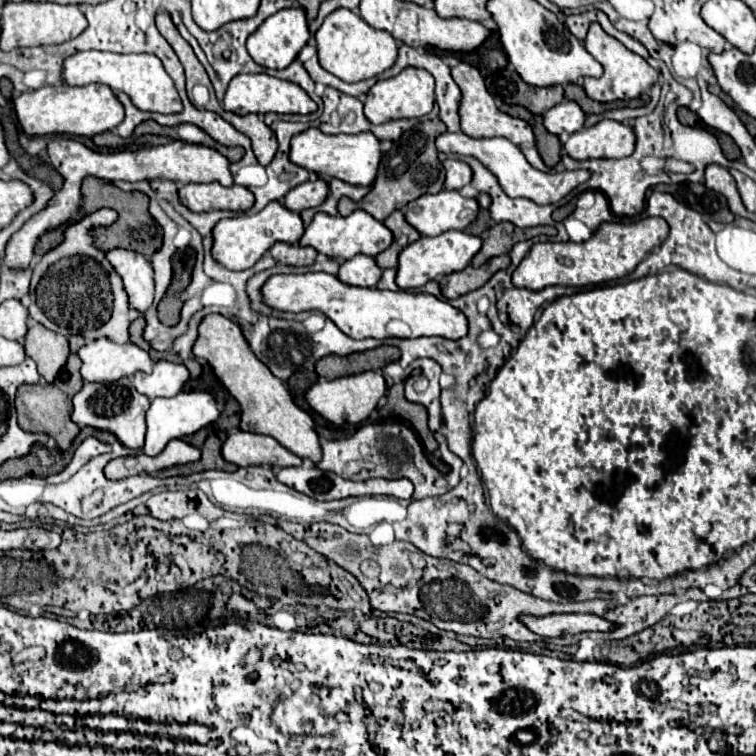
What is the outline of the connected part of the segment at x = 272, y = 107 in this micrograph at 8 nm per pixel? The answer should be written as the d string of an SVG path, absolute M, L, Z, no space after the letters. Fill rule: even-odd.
M239 74L229 82L229 88L223 98L223 108L227 112L235 112L239 116L245 114L311 114L317 110L317 104L301 90L297 84L279 80L269 74Z

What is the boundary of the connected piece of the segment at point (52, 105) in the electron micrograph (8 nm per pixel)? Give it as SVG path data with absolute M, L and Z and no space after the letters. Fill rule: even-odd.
M105 84L89 86L43 86L37 90L23 92L13 98L13 108L17 120L25 134L47 136L47 134L73 134L73 136L95 136L113 130L125 116L121 102L115 98L113 90Z

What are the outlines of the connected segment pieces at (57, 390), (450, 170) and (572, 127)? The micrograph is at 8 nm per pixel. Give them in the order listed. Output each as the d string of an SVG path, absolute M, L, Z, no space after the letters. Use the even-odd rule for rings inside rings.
M71 336L69 338L69 348L71 348L71 354L69 354L69 360L65 364L65 368L61 370L61 376L57 376L57 380L53 384L35 384L35 386L29 386L29 384L23 384L17 388L17 398L15 398L15 408L17 408L17 418L19 418L19 426L25 430L25 432L43 432L47 436L53 436L59 450L61 452L67 452L73 438L79 434L79 426L71 422L71 398L81 390L83 386L83 380L81 380L81 374L79 374L79 368L81 368L81 360L77 356L77 350L85 344L85 340L81 336Z
M445 160L445 188L447 190L461 190L471 180L471 168L459 160Z
M563 100L561 104L553 106L551 110L547 110L543 114L545 128L555 136L559 136L563 132L573 134L583 128L583 122L585 122L583 110L579 108L577 102L571 102L571 100Z

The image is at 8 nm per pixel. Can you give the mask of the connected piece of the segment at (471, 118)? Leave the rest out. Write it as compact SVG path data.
M461 62L457 66L451 68L451 76L455 80L455 84L461 88L463 92L463 98L461 98L461 104L459 104L459 116L461 116L461 132L465 132L467 136L473 136L473 138L491 138L491 136L503 136L507 138L509 142L521 146L521 144L533 144L535 142L535 136L533 136L533 130L531 126L521 120L521 118L513 118L505 112L501 112L497 106L495 106L495 100L493 96L487 92L485 88L485 80L483 76L479 74L477 68Z

